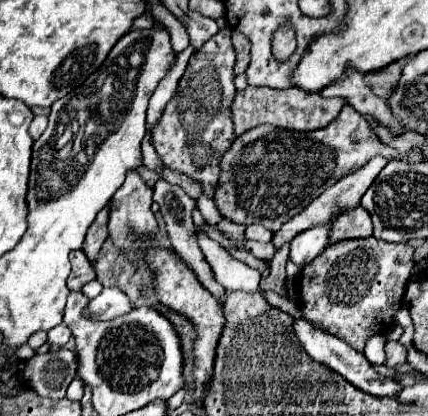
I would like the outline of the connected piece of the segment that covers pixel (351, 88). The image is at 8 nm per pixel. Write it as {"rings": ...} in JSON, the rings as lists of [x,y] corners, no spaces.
{"rings":[[[347,69],[347,77],[329,85],[327,89],[321,91],[321,97],[343,97],[347,99],[347,103],[357,109],[361,115],[375,115],[377,119],[381,119],[385,125],[399,125],[395,117],[391,117],[389,107],[385,105],[385,101],[381,97],[377,97],[367,83],[363,81],[363,75]]]}

